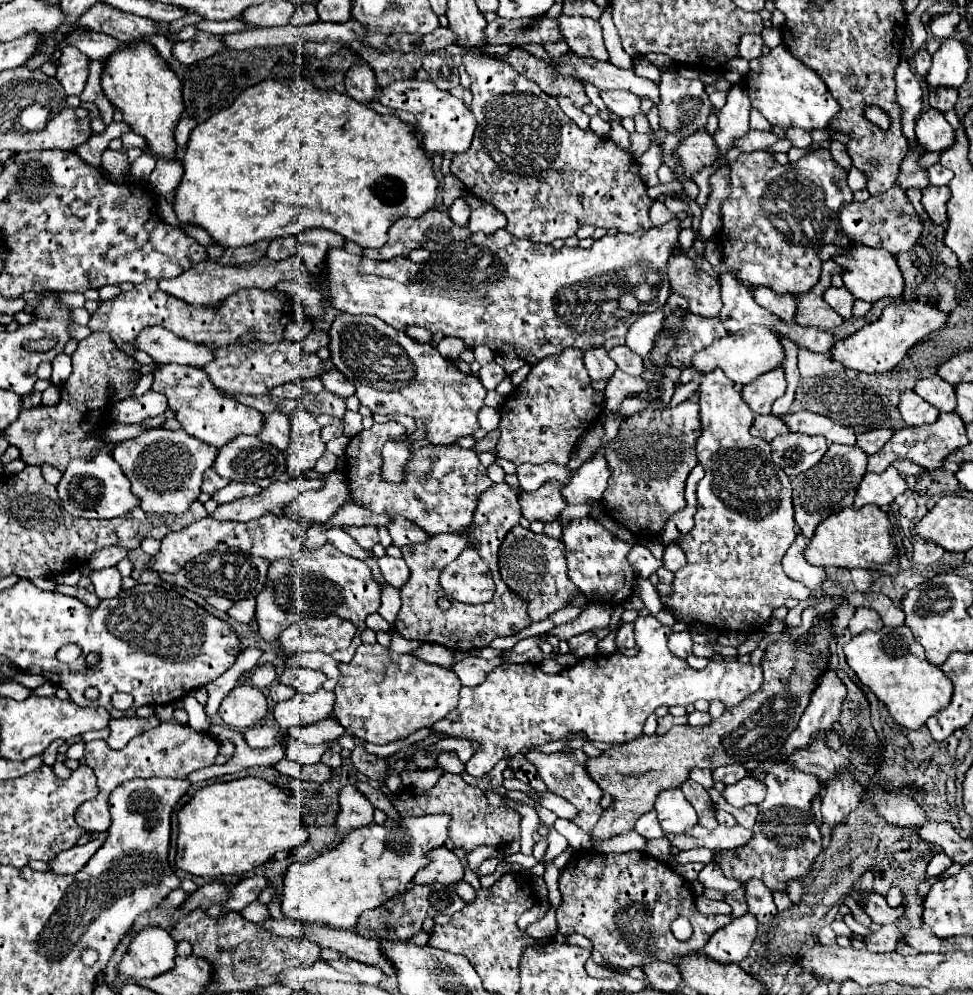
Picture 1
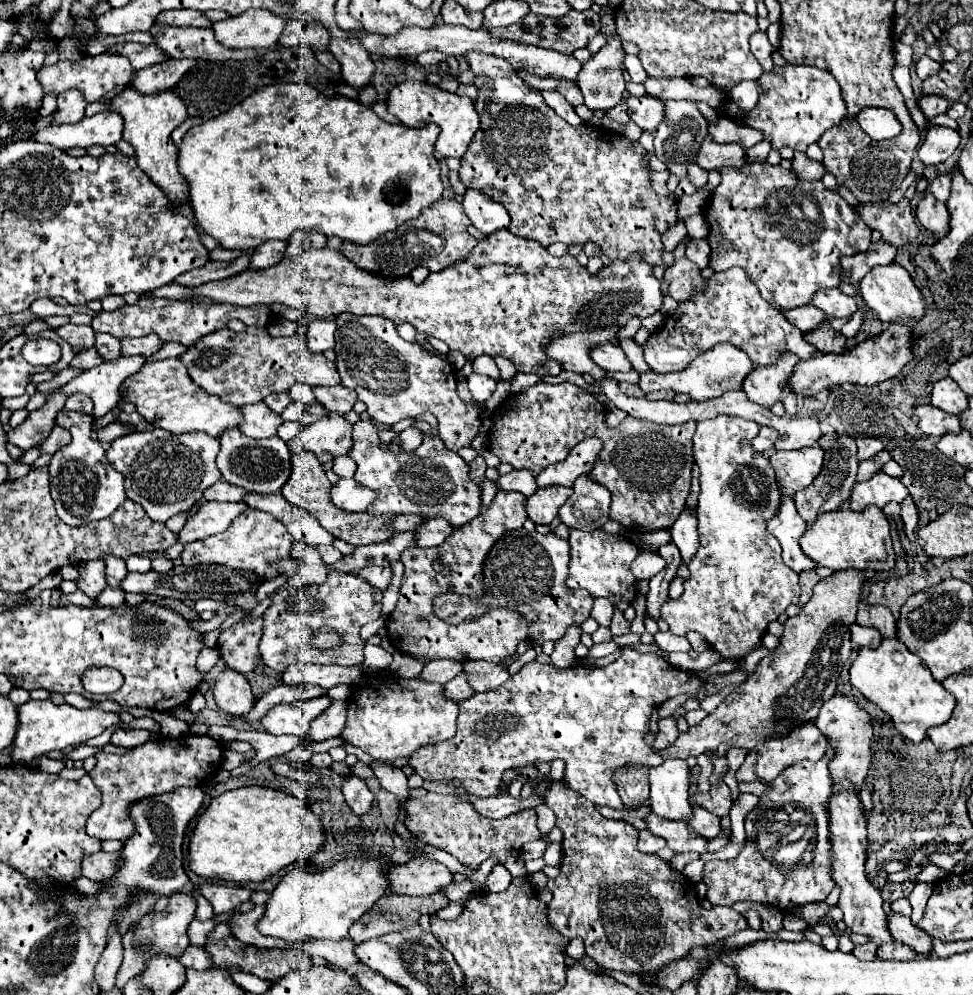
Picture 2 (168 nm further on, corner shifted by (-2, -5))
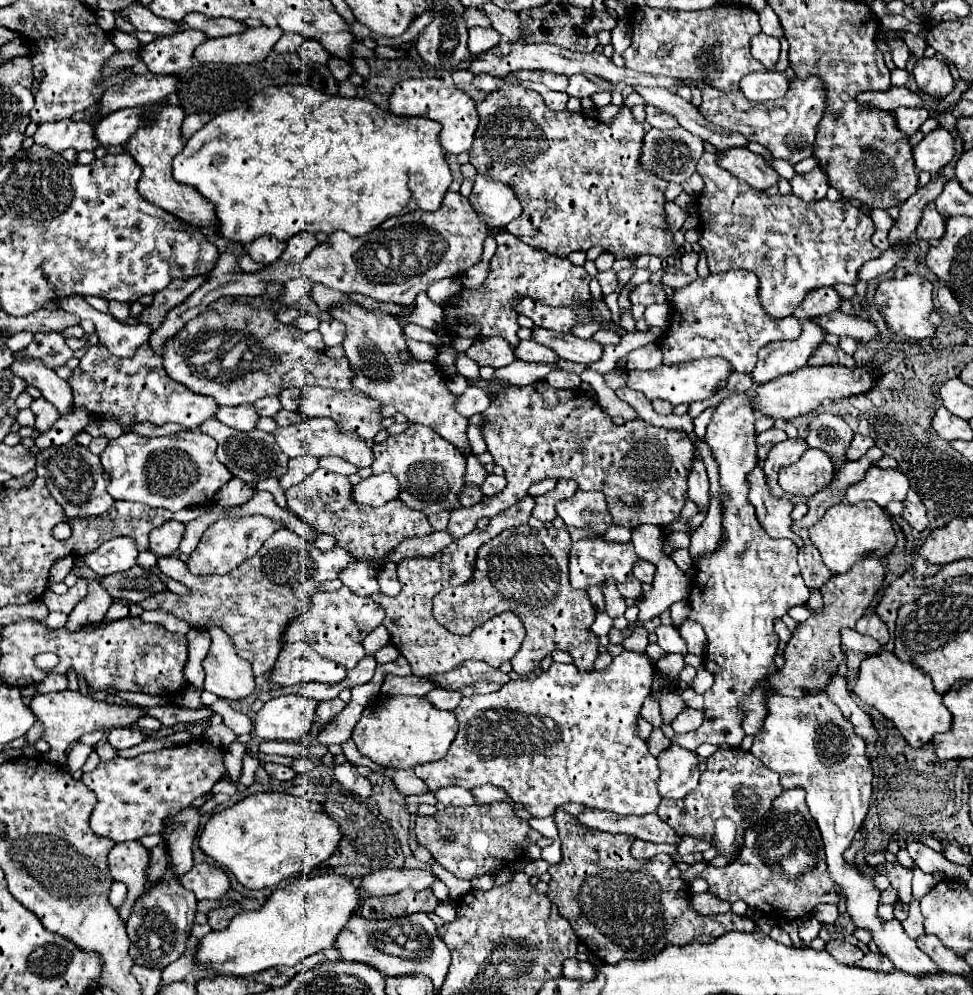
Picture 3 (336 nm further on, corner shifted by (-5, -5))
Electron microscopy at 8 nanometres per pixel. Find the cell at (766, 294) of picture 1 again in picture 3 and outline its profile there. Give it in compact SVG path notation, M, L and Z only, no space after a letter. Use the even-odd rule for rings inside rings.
M831 312L829 316L819 316L815 318L821 328L829 334L837 336L851 336L857 342L871 342L879 338L879 330L867 316L847 316L843 312Z

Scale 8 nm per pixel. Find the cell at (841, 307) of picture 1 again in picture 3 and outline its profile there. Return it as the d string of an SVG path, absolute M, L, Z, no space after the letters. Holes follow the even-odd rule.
M815 288L807 294L807 298L799 304L799 308L795 308L793 316L797 320L823 316L827 312L839 310L839 300L841 300L841 296L833 288Z

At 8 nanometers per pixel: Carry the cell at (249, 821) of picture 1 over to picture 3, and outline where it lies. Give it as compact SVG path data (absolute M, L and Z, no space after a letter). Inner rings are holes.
M261 792L209 818L199 838L201 850L235 874L245 888L273 888L281 880L311 874L341 842L339 824L301 796Z

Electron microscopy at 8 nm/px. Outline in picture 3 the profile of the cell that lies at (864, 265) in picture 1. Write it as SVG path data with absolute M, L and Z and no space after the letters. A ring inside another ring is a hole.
M905 274L903 278L883 280L877 288L875 304L879 306L879 312L883 314L885 322L895 334L911 338L911 340L931 338L935 336L935 326L929 322L929 314L935 312L931 290L933 290L933 284L929 280L915 276L915 274Z

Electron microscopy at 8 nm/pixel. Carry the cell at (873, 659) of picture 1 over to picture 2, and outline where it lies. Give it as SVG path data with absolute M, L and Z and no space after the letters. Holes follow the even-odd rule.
M884 638L878 648L860 648L850 666L850 684L890 714L898 732L912 742L924 740L926 730L944 724L954 710L954 696L932 678L924 660L912 654L898 638Z

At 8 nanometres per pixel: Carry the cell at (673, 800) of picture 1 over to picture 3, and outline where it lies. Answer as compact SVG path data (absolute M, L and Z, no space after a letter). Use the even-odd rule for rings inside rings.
M671 742L671 746L657 756L657 760L661 770L661 778L657 786L663 798L679 800L687 796L691 788L695 788L695 784L699 782L701 770L695 752Z

